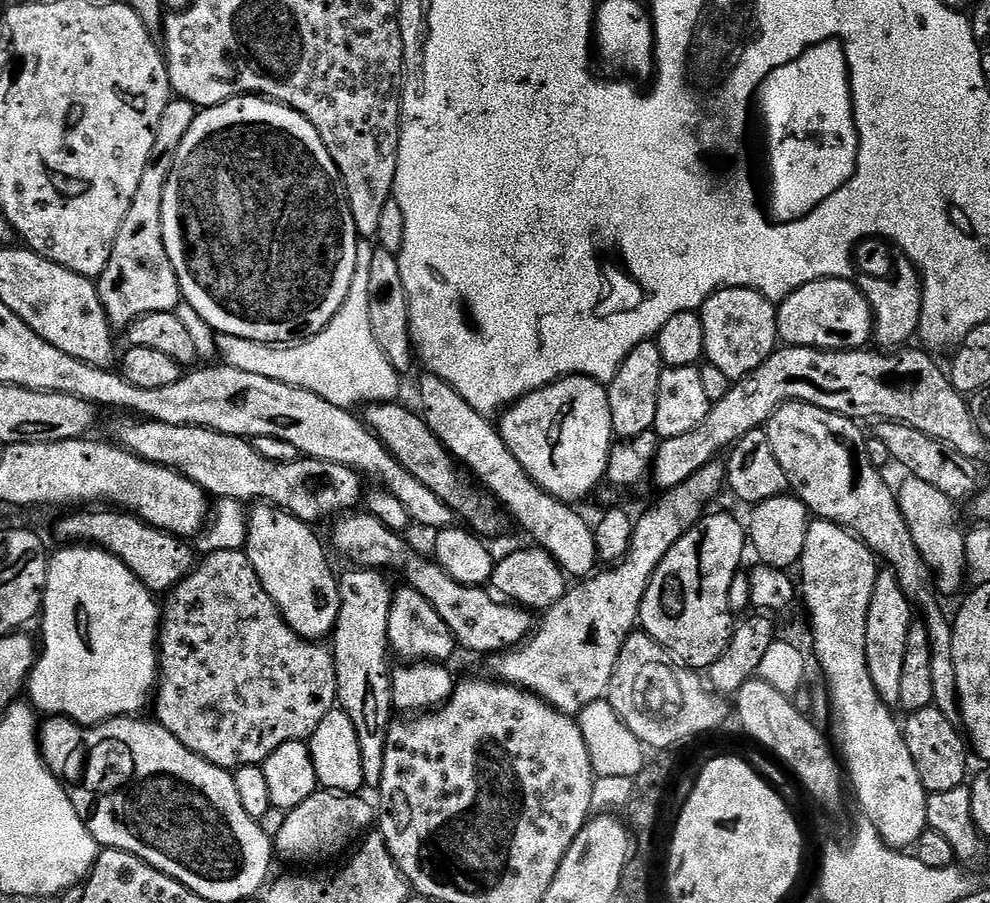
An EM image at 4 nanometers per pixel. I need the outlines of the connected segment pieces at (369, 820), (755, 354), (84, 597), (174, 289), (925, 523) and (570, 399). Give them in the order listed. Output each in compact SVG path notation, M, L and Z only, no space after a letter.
M317 790L313 796L306 798L306 802L302 802L302 806L291 809L282 830L274 839L279 859L281 856L296 864L308 864L311 860L328 860L339 852L347 853L354 842L359 841L374 824L373 805L371 808L362 797L351 792Z
M720 288L713 296L706 298L706 302L698 309L702 318L702 330L706 333L706 350L704 360L709 364L718 366L722 374L731 380L745 380L770 354L774 354L778 347L780 335L778 334L777 305L767 300L762 293L753 288Z
M64 546L60 553L48 561L48 581L44 591L44 607L38 617L40 636L38 635L38 655L32 672L28 675L26 696L37 713L49 716L64 716L75 724L101 724L104 720L113 720L116 716L135 717L144 707L149 707L150 697L158 682L158 639L160 637L161 605L156 604L157 597L148 591L148 587L137 578L114 554L95 546Z
M179 98L169 100L166 110L162 110L150 162L146 162L134 202L130 202L130 210L126 210L126 218L122 218L122 230L118 230L110 262L106 262L106 270L102 270L98 278L100 301L113 329L124 330L146 314L176 312L181 307L178 274L174 274L170 254L166 254L166 242L162 240L162 194L166 194L166 178L170 178L174 154L178 154L186 130L194 126L197 111L196 105Z
M907 477L905 483L898 488L897 500L903 517L906 518L907 525L910 526L911 533L914 537L914 544L918 546L918 550L924 556L924 560L933 570L934 586L939 595L954 596L966 584L967 568L966 562L966 544L965 533L961 531L956 524L956 512L953 501L946 498L946 494L942 494L942 490L937 490L928 482L922 481L916 477Z
M564 376L544 388L529 392L515 404L503 409L498 427L506 446L510 446L510 454L514 454L518 462L522 462L526 474L530 474L532 481L542 490L546 490L546 494L550 494L555 500L575 505L576 500L586 499L599 486L600 480L602 484L608 475L608 459L614 443L610 398L607 387L594 378Z

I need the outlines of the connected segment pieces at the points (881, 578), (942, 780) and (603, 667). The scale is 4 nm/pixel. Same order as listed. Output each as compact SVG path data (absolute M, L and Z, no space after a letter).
M877 571L874 582L874 598L870 598L870 610L866 618L866 666L874 682L874 690L890 706L899 705L902 665L906 658L906 638L914 623L914 605L902 590L895 572Z
M934 706L907 713L906 719L902 724L906 747L910 749L910 758L914 758L914 766L918 766L918 776L922 778L924 789L931 794L965 787L970 776L970 773L968 774L970 748L966 743L965 733L958 727L957 721L946 718L946 714L942 714L942 710Z
M719 463L707 464L694 478L682 482L682 486L667 489L664 496L649 512L644 512L632 525L632 541L630 550L623 560L615 566L605 567L595 574L587 577L583 582L576 582L568 589L554 606L543 613L541 622L528 637L523 646L505 650L493 655L488 668L493 677L499 678L503 683L514 684L517 688L527 688L536 696L541 696L547 704L554 706L559 712L579 714L583 708L590 706L590 702L598 702L608 695L608 687L614 674L614 666L618 666L618 654L622 654L622 646L626 638L637 627L640 618L642 598L652 581L654 570L670 554L670 546L678 542L678 538L685 536L696 521L705 515L708 503L715 498L726 484L726 472Z

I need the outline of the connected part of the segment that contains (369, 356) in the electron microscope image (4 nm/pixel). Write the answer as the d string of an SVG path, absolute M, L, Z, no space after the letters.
M360 241L355 274L350 282L346 301L318 335L287 346L275 346L238 338L237 335L217 335L216 348L221 363L249 371L287 385L310 390L334 406L353 409L356 405L382 404L395 401L400 392L401 373L394 370L380 345L374 339L370 323L369 279L373 245Z

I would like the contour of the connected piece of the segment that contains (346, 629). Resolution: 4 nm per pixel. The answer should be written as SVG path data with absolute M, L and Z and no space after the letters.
M348 571L352 572L339 577L340 609L330 637L330 651L336 663L336 698L350 722L354 722L358 746L362 749L365 785L378 786L382 782L382 766L386 766L388 728L394 719L392 672L388 668L388 623L394 588L388 585L383 571Z

